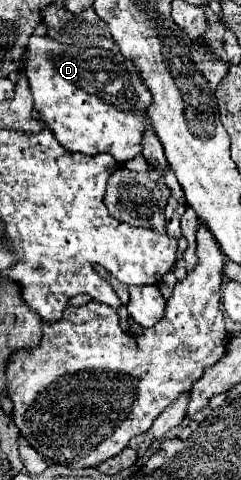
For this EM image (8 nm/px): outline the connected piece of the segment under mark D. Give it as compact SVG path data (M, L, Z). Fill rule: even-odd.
M31 35L21 57L21 69L29 81L33 93L33 107L43 115L57 141L69 149L85 155L111 153L115 161L125 163L141 153L141 133L147 127L145 109L151 103L151 93L141 83L137 69L131 61L123 59L117 47L113 49L77 49L73 45L61 45L47 35Z

